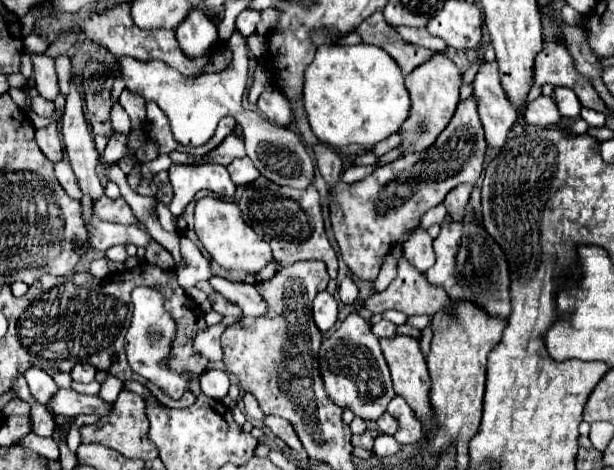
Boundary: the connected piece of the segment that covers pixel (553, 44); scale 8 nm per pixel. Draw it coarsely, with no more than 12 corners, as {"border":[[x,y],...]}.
{"border":[[542,16],[544,50],[536,58],[534,84],[566,86],[584,108],[596,110],[596,90],[554,40],[558,24]]}

